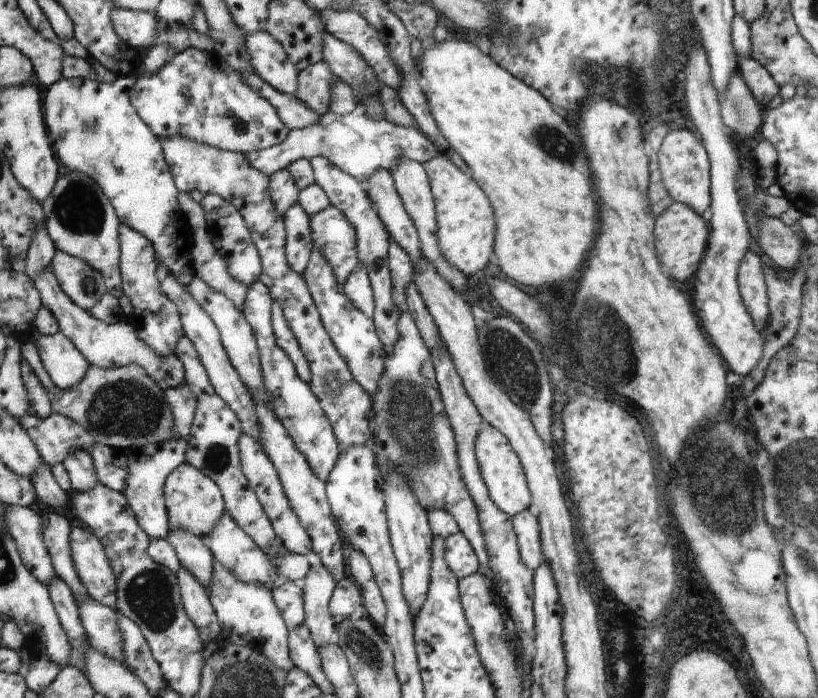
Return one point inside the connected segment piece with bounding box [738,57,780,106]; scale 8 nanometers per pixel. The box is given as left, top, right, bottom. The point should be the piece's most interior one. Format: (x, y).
(758, 79)

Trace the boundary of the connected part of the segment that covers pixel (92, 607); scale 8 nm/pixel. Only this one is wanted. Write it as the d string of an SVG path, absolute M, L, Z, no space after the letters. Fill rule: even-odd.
M78 595L76 601L89 643L98 652L124 663L122 633L117 621L118 610L108 608L88 595Z

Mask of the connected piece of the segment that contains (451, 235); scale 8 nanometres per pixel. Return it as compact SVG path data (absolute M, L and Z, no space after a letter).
M438 153L423 165L429 176L431 193L435 200L440 252L453 267L471 278L478 270L490 267L488 258L493 252L496 230L492 205L476 181L460 171L449 160L447 153Z

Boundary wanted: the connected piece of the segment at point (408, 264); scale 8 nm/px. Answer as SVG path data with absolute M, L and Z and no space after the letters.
M389 237L388 268L393 284L393 301L402 313L408 312L406 289L413 280L413 262L408 253Z

